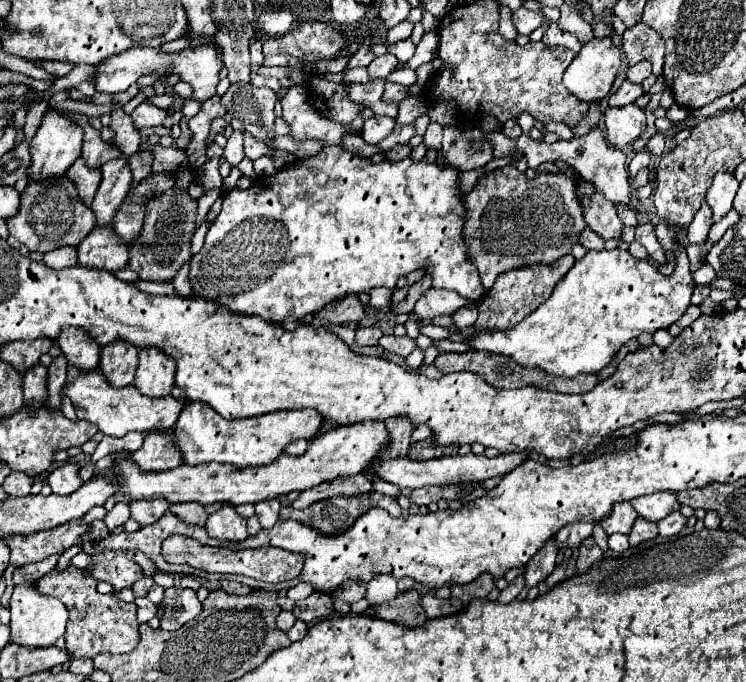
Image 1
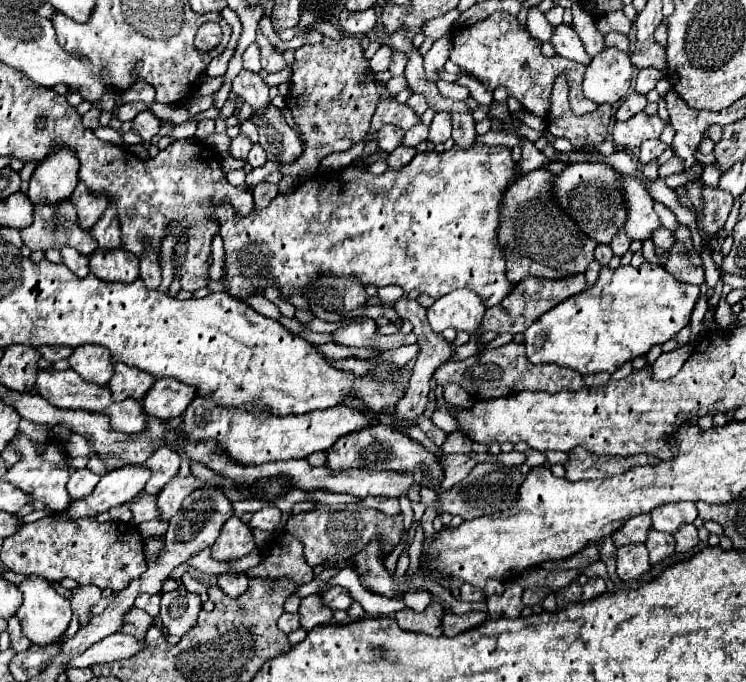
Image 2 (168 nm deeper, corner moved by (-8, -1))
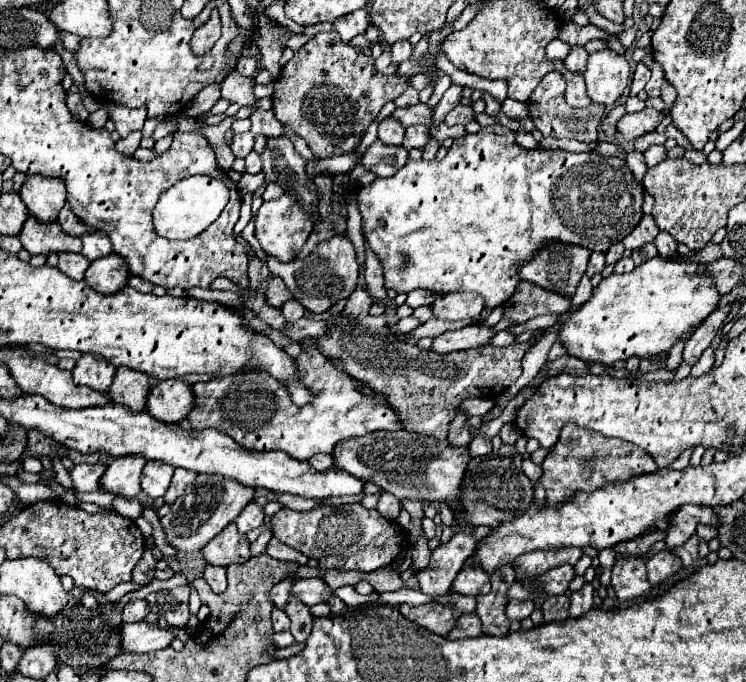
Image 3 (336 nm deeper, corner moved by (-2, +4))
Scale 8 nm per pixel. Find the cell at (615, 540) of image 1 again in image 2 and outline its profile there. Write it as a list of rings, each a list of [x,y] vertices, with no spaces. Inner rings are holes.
[[[643,544],[619,546],[616,554],[616,573],[621,580],[635,580],[649,570],[647,548]]]

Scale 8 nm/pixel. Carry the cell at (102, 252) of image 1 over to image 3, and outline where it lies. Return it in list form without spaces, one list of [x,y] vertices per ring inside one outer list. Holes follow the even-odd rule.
[[[111,253],[109,257],[101,257],[89,265],[85,271],[85,281],[101,295],[111,295],[121,291],[127,285],[129,267],[123,257]]]

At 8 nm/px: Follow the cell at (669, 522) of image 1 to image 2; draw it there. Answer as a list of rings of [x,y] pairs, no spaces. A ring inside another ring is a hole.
[[[683,524],[683,526],[679,526],[679,532],[673,534],[673,538],[675,538],[675,542],[677,542],[675,548],[677,548],[677,552],[681,552],[681,554],[689,552],[693,546],[699,544],[697,528],[695,528],[693,524]]]

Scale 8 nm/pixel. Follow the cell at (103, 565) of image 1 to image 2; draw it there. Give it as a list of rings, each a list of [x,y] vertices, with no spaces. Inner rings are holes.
[[[47,516],[25,524],[15,536],[5,538],[1,562],[19,574],[35,574],[45,580],[61,580],[69,576],[79,584],[93,584],[101,590],[111,588],[115,592],[125,590],[131,580],[137,580],[147,570],[143,538],[139,536],[137,526],[113,520],[99,524],[95,518],[67,520],[61,516]]]

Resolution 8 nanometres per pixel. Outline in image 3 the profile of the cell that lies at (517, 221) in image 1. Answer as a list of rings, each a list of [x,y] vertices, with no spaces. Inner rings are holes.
[[[547,245],[533,261],[521,265],[519,277],[547,291],[571,297],[587,269],[589,255],[591,251],[579,245]]]

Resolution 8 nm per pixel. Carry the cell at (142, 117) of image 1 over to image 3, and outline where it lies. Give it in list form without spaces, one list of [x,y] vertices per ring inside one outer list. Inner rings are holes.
[[[109,103],[107,105],[109,119],[115,123],[115,129],[121,137],[127,137],[131,131],[137,131],[143,127],[147,119],[147,109],[145,107],[125,107],[121,103]]]

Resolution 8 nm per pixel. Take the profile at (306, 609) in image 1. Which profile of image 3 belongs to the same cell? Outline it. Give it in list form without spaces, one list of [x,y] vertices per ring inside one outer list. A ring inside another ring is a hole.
[[[289,597],[289,605],[285,607],[285,613],[291,619],[289,631],[293,633],[295,643],[305,643],[311,633],[311,623],[313,623],[309,607],[305,603],[297,601],[297,597]]]

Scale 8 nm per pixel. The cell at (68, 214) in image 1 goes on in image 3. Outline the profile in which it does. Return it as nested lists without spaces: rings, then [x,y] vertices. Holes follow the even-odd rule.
[[[29,217],[19,233],[19,239],[31,257],[49,253],[81,253],[81,239],[61,233],[61,227],[55,221],[39,223],[35,217]]]

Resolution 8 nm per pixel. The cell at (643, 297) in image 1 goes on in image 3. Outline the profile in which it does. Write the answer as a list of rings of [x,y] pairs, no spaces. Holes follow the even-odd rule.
[[[657,255],[635,267],[631,273],[613,273],[603,279],[593,291],[593,297],[583,307],[573,311],[561,325],[559,341],[563,341],[569,355],[587,363],[597,361],[603,365],[613,365],[615,361],[627,361],[629,357],[659,361],[663,355],[669,355],[671,347],[679,339],[689,339],[693,335],[693,331],[717,309],[719,299],[721,295],[715,289],[713,279],[705,273],[705,265],[687,263],[681,259],[663,259]]]

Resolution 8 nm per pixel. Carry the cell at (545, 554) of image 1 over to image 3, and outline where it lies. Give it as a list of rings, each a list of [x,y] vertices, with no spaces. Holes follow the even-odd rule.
[[[509,601],[505,615],[509,621],[521,621],[533,613],[533,603],[529,601]]]

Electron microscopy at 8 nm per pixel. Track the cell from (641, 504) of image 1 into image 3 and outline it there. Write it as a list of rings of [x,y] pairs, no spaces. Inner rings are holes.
[[[683,505],[677,511],[677,517],[673,517],[673,525],[669,525],[669,533],[665,537],[667,549],[681,547],[691,535],[697,533],[697,525],[709,525],[719,527],[719,517],[709,507],[697,507],[697,505]]]

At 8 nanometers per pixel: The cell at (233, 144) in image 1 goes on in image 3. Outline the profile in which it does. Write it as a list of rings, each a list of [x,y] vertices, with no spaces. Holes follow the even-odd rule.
[[[247,131],[247,133],[235,133],[235,137],[233,137],[233,143],[231,143],[231,151],[233,151],[233,155],[235,157],[241,157],[241,159],[245,159],[251,151],[253,151],[253,145],[255,145],[255,135],[251,133],[251,131]]]

